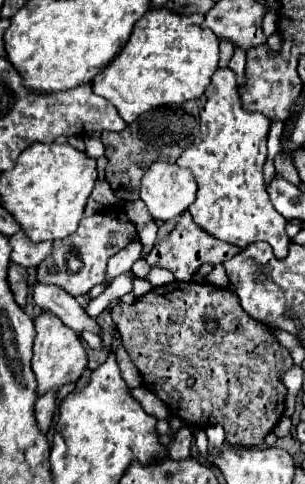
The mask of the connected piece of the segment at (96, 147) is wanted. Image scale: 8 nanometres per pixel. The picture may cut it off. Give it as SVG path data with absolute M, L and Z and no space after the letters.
M89 134L89 136L85 136L85 146L87 146L85 154L87 154L89 158L93 158L93 160L97 160L99 156L103 156L103 152L105 152L99 134Z

